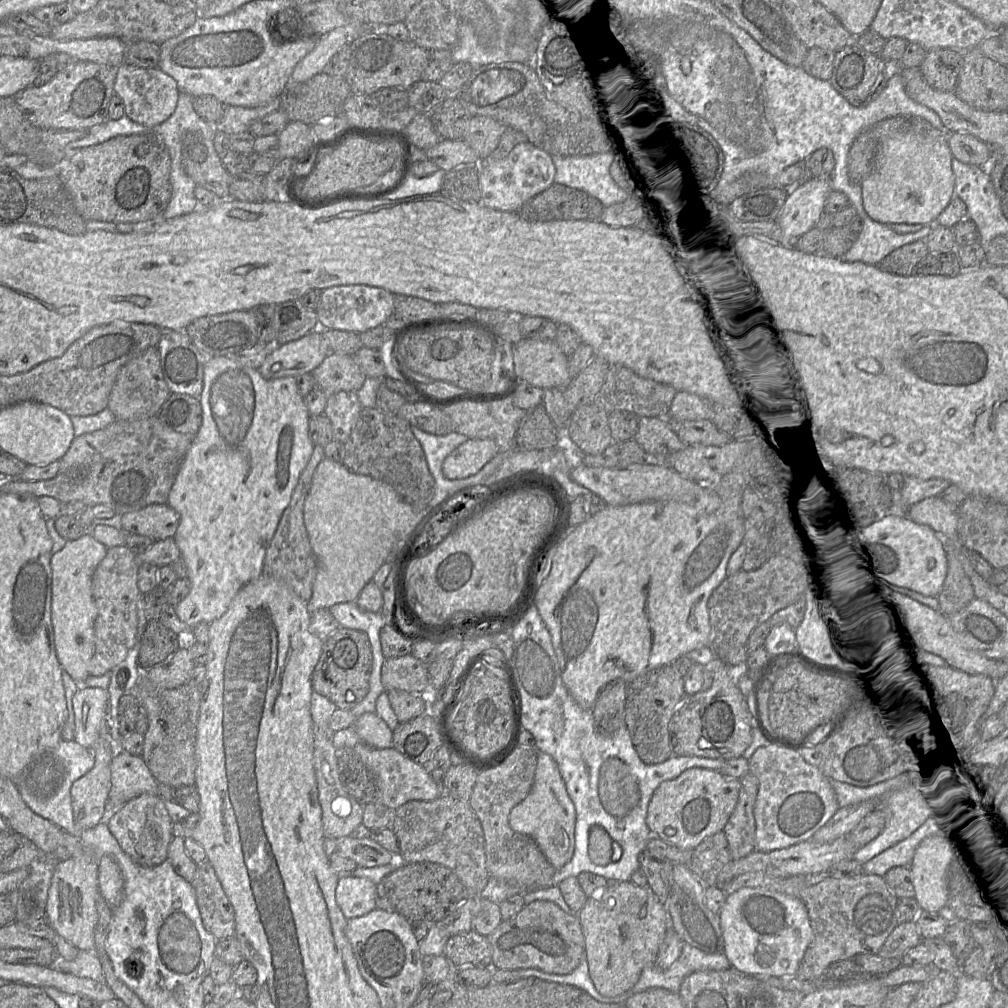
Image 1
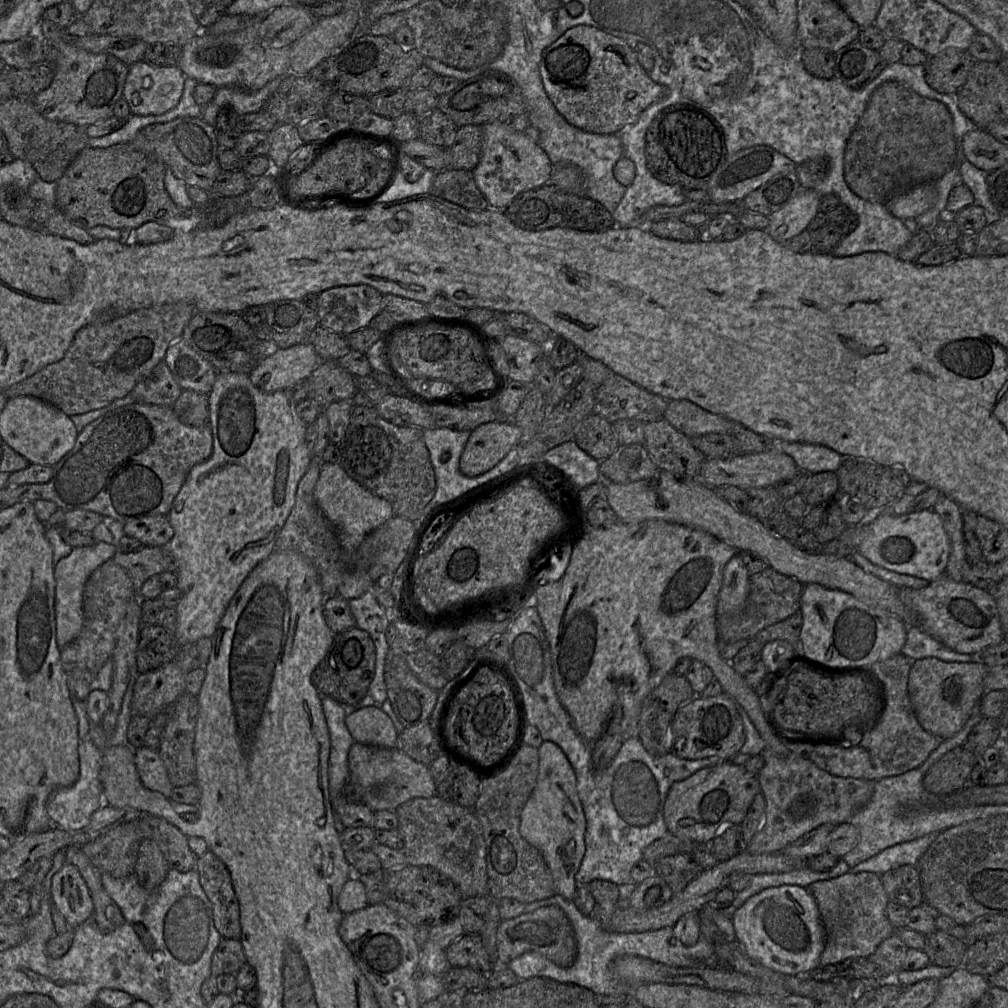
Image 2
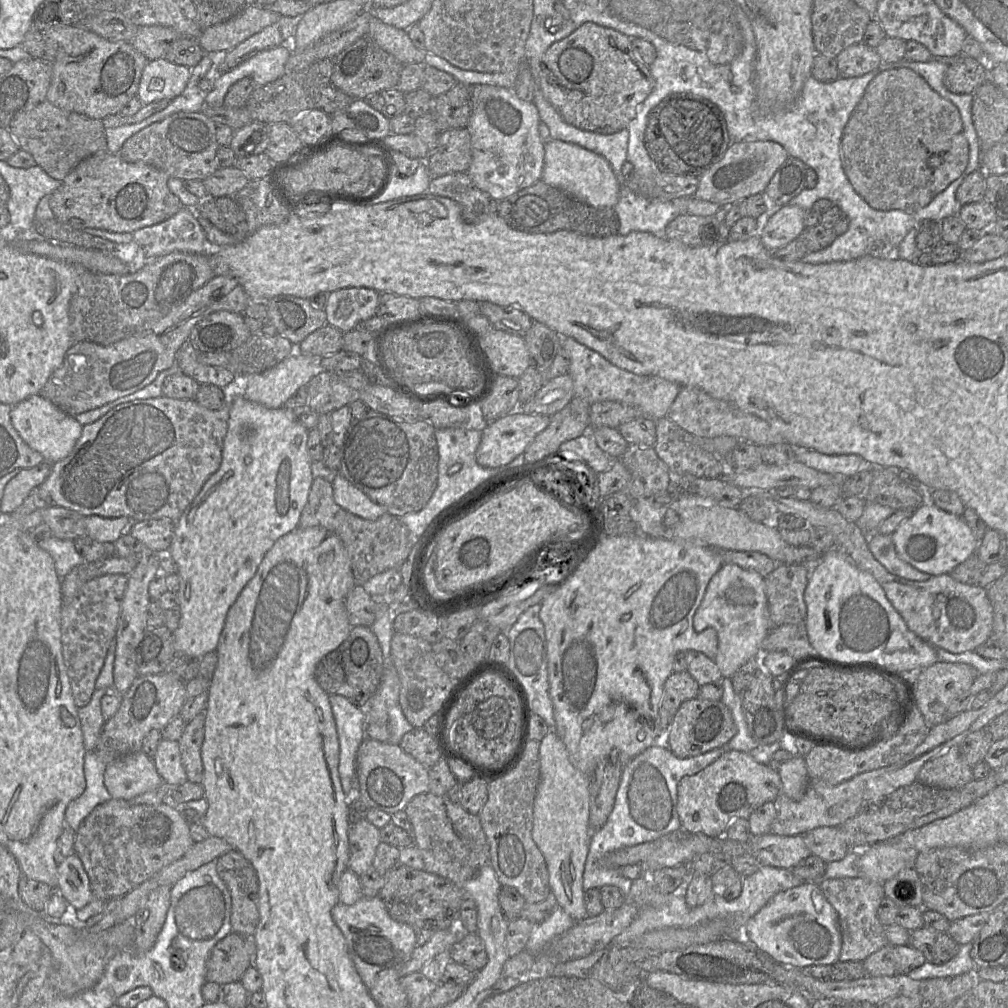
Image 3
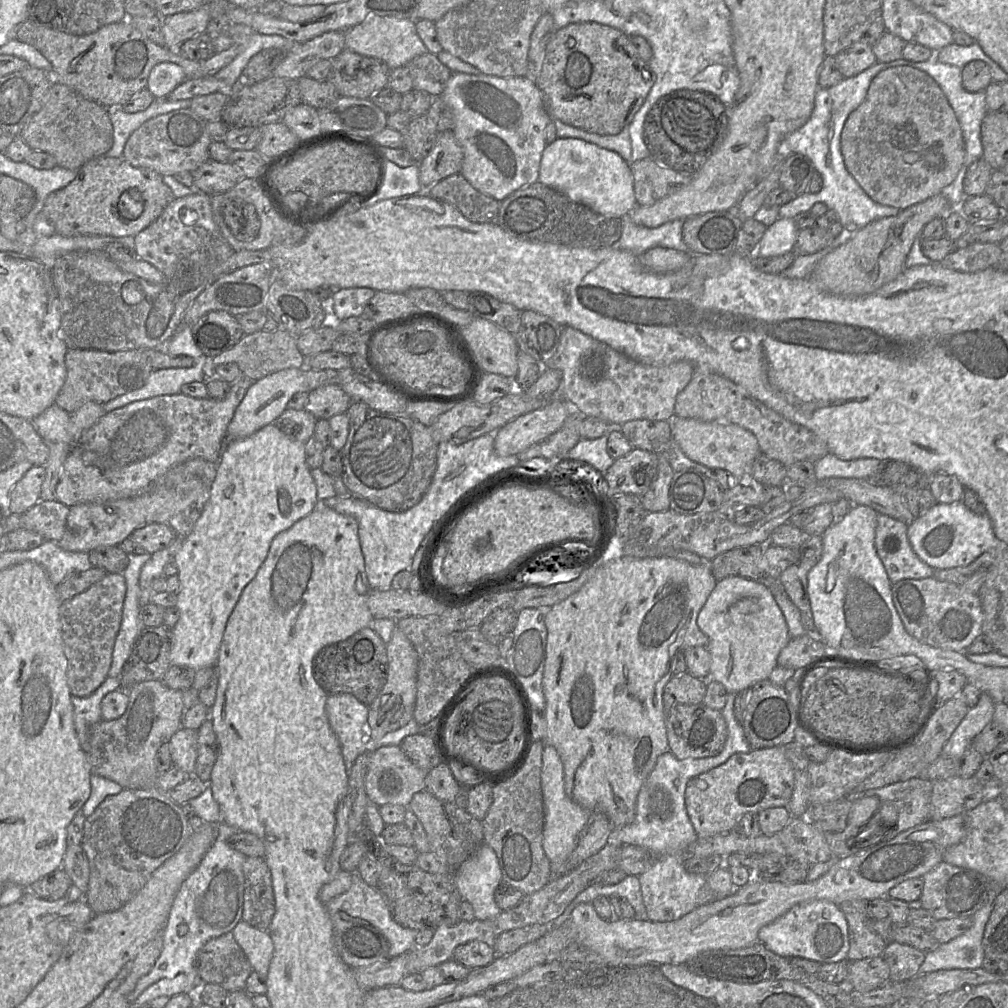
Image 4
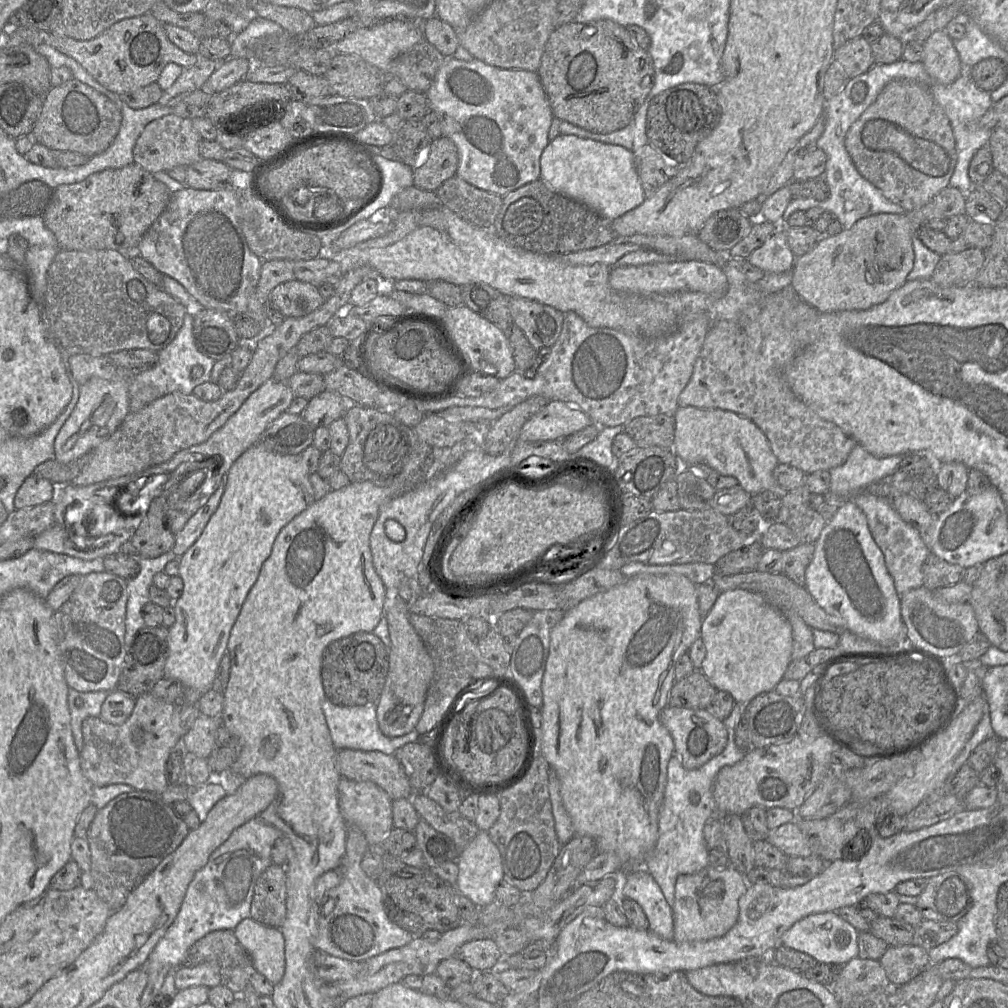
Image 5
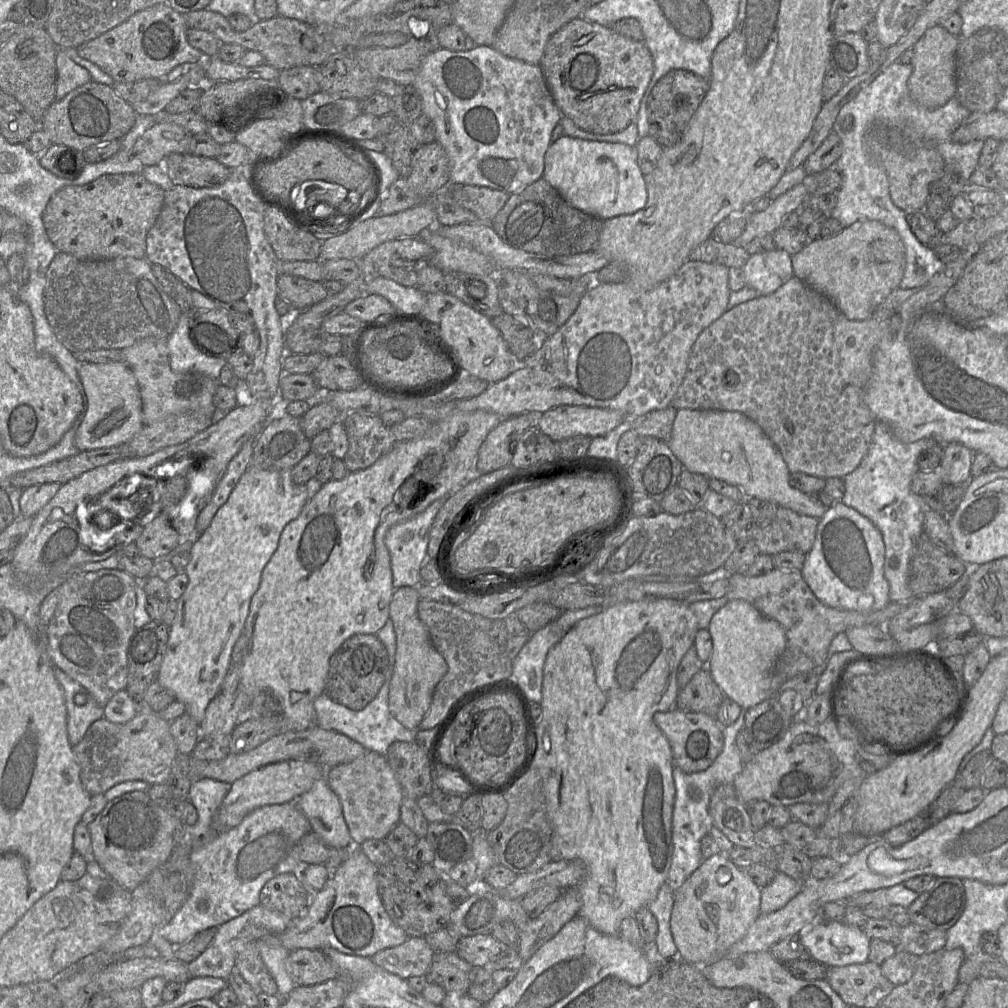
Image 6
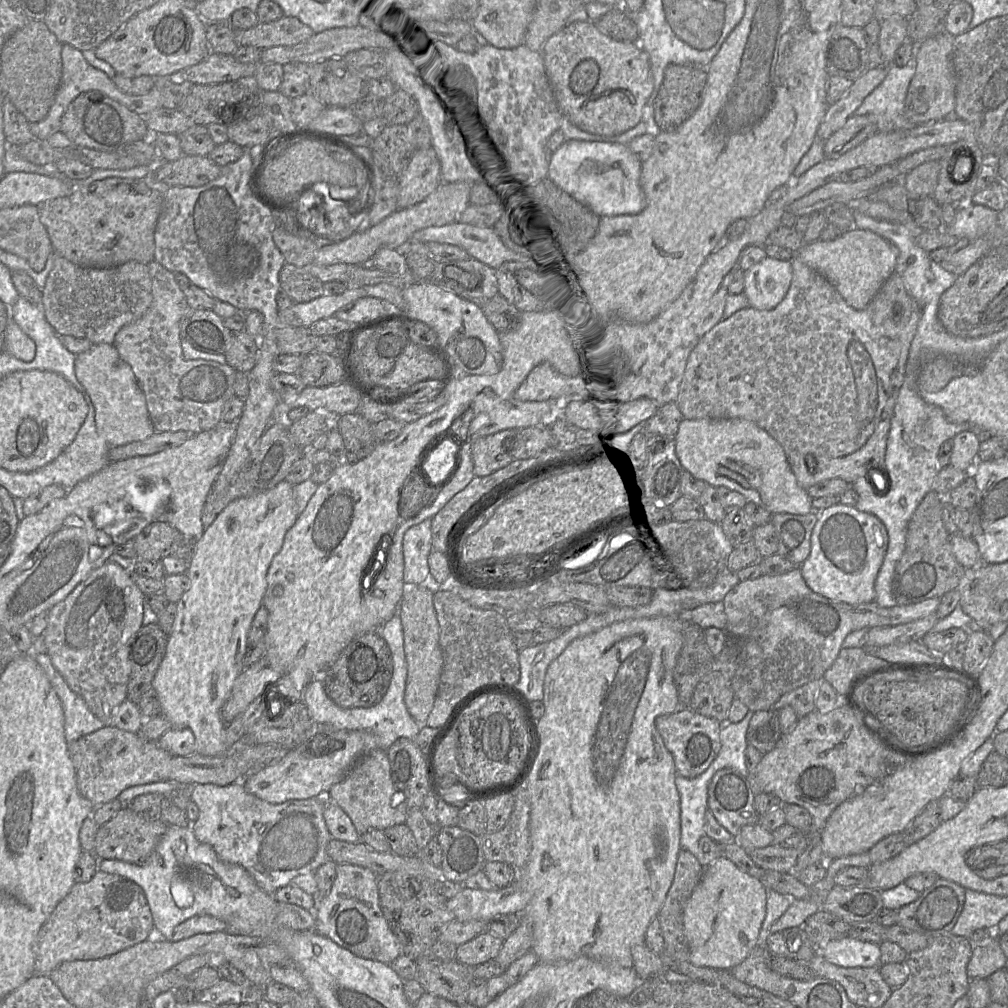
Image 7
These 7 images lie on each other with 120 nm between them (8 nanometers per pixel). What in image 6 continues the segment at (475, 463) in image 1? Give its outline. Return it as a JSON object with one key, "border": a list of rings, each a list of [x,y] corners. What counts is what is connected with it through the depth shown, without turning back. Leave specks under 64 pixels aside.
{"border":[[[562,405],[537,416],[535,424],[552,441],[575,436],[604,436],[625,420],[616,410]]]}

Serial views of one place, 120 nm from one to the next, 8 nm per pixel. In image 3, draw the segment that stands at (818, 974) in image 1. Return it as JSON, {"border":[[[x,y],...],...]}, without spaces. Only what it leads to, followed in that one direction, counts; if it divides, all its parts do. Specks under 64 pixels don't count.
{"border":[[[844,877],[818,881],[828,902],[837,913],[842,946],[839,961],[861,961],[888,944],[885,927],[880,923],[877,911],[885,897],[882,883],[862,877]]]}

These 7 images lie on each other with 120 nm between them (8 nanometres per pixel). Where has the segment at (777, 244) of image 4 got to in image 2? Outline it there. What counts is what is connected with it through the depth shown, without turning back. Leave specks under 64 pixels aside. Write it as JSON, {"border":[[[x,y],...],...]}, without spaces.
{"border":[[[801,189],[780,210],[769,217],[765,230],[775,241],[787,243],[794,236],[808,229],[819,211],[820,198],[813,189]]]}

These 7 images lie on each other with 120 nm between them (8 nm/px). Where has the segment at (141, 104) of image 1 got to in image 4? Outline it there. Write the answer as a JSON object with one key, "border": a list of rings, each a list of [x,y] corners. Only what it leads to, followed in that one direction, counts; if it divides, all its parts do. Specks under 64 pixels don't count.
{"border":[[[162,62],[151,69],[146,88],[155,99],[165,99],[185,79],[186,75],[181,66]]]}

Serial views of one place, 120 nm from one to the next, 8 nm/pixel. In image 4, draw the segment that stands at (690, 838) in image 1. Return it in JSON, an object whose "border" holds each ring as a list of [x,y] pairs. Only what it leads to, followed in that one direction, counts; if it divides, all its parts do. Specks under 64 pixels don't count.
{"border":[[[782,745],[735,753],[723,764],[690,779],[684,799],[689,819],[701,837],[715,836],[733,830],[737,820],[745,813],[758,813],[772,807],[787,807],[794,786],[794,766],[785,755]]]}

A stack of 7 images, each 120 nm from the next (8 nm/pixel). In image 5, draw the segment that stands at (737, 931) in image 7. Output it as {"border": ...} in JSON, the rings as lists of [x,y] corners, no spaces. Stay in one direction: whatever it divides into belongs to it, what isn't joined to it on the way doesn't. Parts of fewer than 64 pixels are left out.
{"border":[[[707,865],[694,874],[679,875],[675,883],[672,906],[673,940],[678,943],[691,943],[725,935],[738,920],[738,901],[748,886],[746,877],[733,867],[718,869]]]}

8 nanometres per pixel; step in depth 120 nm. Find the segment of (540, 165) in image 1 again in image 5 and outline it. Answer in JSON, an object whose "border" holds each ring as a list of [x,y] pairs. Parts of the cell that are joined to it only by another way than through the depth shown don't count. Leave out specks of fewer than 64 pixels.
{"border":[[[449,57],[445,58],[445,62],[437,71],[433,83],[425,94],[428,99],[429,110],[434,111],[441,121],[442,135],[450,138],[457,148],[459,165],[456,176],[478,189],[497,194],[501,197],[526,184],[540,180],[540,159],[544,149],[549,144],[548,132],[554,116],[537,72],[498,68],[475,58],[470,61],[463,61]]]}

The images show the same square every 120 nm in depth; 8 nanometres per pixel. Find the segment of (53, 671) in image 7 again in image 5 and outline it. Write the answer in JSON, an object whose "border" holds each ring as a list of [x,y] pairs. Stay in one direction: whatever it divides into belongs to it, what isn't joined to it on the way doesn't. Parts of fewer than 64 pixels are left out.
{"border":[[[68,690],[68,707],[71,715],[71,728],[74,743],[79,752],[83,748],[82,723],[88,717],[99,717],[101,706],[106,697],[113,691],[79,692]]]}

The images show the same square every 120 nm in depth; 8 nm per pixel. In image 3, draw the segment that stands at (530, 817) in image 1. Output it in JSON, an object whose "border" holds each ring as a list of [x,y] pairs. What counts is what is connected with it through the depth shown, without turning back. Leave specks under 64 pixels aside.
{"border":[[[549,731],[540,741],[539,760],[539,784],[534,800],[532,838],[544,856],[550,891],[558,906],[574,921],[579,921],[587,917],[583,873],[591,837],[590,776],[573,766],[564,743],[555,731]]]}

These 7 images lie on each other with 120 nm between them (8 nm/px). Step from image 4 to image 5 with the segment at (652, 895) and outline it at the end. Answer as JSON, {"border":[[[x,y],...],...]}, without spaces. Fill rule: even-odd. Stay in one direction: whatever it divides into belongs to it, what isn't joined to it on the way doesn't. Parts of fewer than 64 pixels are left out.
{"border":[[[735,703],[730,715],[723,720],[727,730],[727,743],[724,750],[699,768],[684,768],[679,757],[674,754],[667,766],[667,783],[658,814],[658,839],[655,847],[647,855],[644,869],[659,885],[666,901],[672,907],[675,899],[675,883],[679,875],[694,874],[708,865],[708,850],[703,838],[703,827],[714,810],[712,794],[713,783],[719,770],[743,759],[747,752],[735,743],[735,729],[741,715],[745,712],[744,704]],[[690,795],[699,795],[699,802],[693,804]]]}

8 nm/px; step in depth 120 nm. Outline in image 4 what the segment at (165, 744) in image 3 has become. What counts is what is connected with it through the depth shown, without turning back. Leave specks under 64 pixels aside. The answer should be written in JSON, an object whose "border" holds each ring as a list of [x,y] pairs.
{"border":[[[180,728],[169,740],[173,765],[193,776],[197,759],[198,730]]]}

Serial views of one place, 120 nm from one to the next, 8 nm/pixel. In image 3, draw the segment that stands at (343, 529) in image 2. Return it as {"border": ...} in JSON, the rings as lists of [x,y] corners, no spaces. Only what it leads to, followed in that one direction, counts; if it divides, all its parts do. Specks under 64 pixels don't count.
{"border":[[[340,473],[332,481],[333,497],[343,509],[366,520],[376,520],[387,513],[386,508],[371,500]]]}

